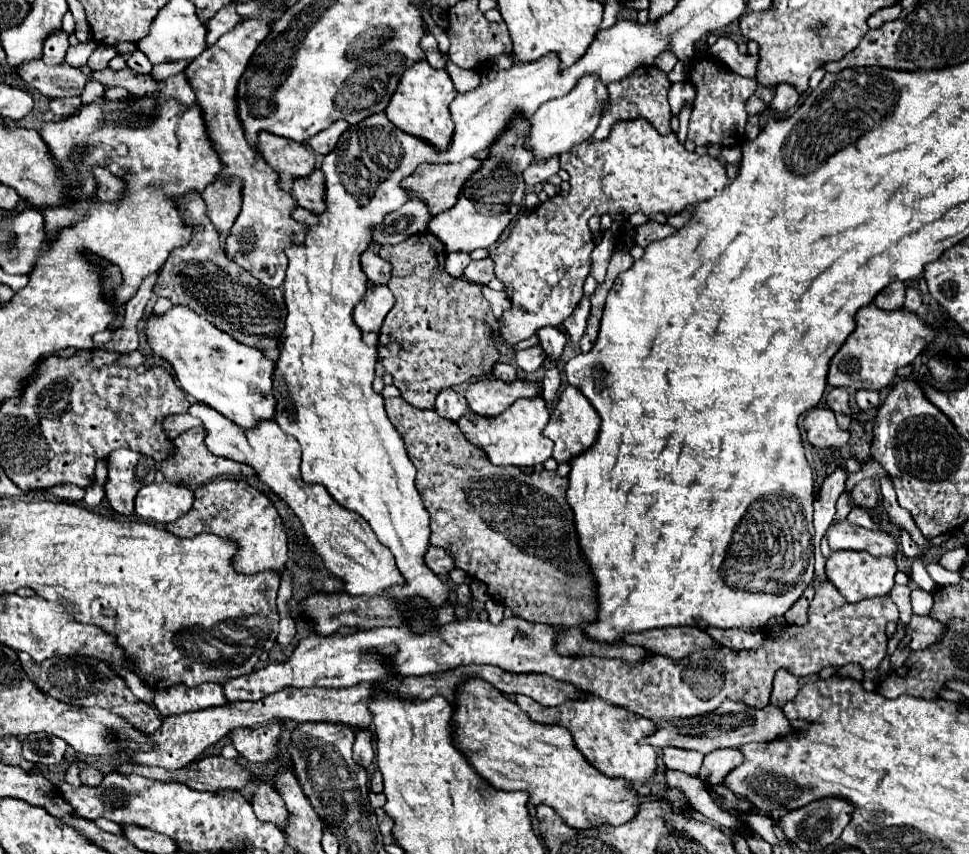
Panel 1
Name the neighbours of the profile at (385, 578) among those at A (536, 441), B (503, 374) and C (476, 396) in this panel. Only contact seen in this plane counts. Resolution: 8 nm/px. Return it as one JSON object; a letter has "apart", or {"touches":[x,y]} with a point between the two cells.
{"A":"apart","B":"apart","C":"apart"}

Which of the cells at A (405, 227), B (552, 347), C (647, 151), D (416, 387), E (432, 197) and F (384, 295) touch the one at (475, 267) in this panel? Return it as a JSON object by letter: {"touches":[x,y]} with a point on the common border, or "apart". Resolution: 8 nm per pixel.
{"A":"apart","B":"apart","C":{"touches":[494,265]},"D":{"touches":[471,281]},"E":"apart","F":"apart"}

